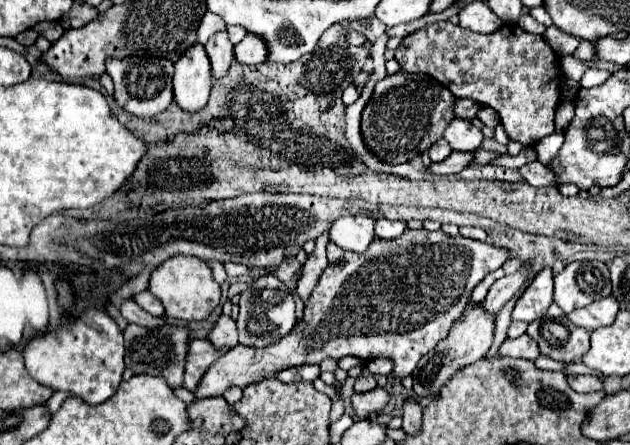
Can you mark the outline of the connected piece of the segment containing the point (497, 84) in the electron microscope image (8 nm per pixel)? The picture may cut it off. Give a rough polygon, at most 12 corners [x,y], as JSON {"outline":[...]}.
{"outline":[[439,21],[403,71],[493,107],[511,141],[555,131],[563,73],[541,35]]}

